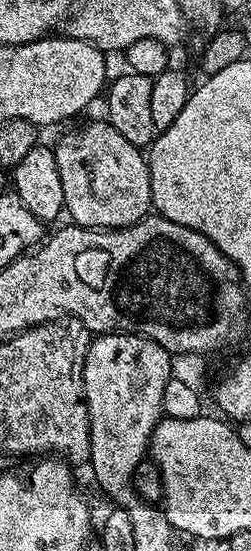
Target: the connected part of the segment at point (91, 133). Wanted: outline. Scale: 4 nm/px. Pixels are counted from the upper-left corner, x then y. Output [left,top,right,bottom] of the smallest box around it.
[53,120,154,229]

